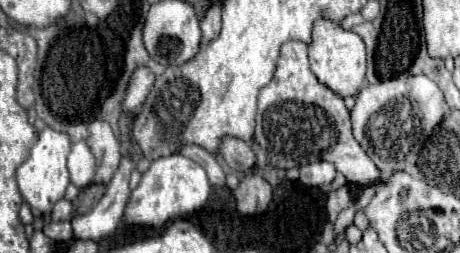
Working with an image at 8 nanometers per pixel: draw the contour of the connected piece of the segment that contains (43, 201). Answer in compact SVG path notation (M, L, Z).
M44 128L40 132L40 138L36 142L36 146L32 148L28 160L16 170L18 176L18 188L20 188L20 196L24 198L24 202L30 206L34 216L42 216L48 218L48 214L52 212L52 206L62 200L66 186L70 184L68 178L68 168L66 168L66 158L70 152L70 138L52 130L52 128Z

